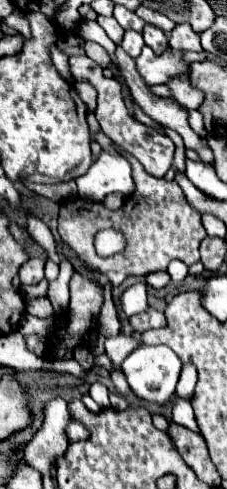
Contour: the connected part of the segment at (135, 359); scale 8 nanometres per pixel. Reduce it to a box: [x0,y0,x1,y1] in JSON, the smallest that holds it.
[119,345,181,407]

